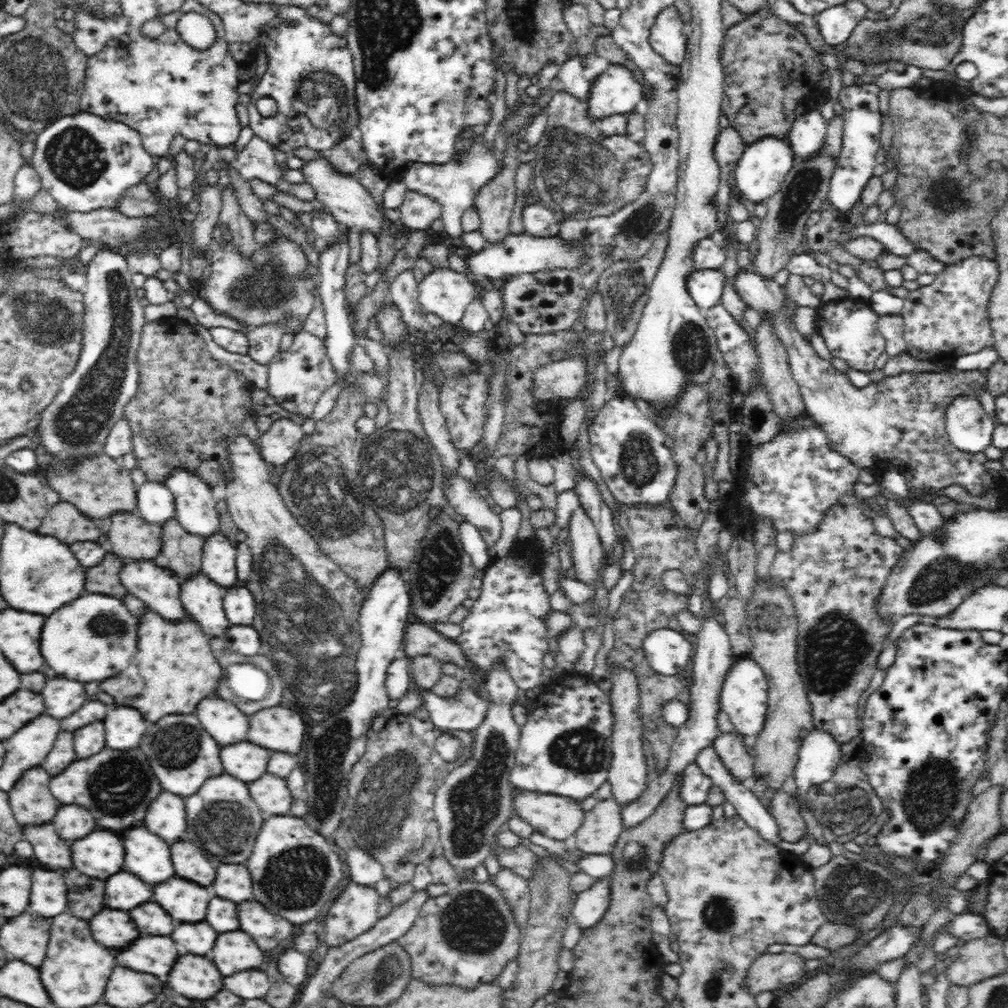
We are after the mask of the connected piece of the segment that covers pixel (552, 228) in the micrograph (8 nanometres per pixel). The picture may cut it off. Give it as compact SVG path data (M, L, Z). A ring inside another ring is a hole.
M538 203L522 210L522 221L524 234L548 237L557 236L560 232L562 218Z

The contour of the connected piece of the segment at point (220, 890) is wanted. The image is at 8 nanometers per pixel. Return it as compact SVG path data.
M222 864L218 868L214 890L220 898L232 900L232 902L244 902L254 896L250 872L240 864Z

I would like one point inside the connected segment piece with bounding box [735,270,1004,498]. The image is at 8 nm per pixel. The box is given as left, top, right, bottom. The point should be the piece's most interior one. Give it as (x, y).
(899, 422)

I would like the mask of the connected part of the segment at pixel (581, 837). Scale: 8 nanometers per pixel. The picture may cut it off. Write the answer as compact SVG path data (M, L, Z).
M598 799L592 810L585 811L584 820L572 837L571 845L577 847L584 854L610 855L620 834L625 831L622 810L622 805L616 799Z

